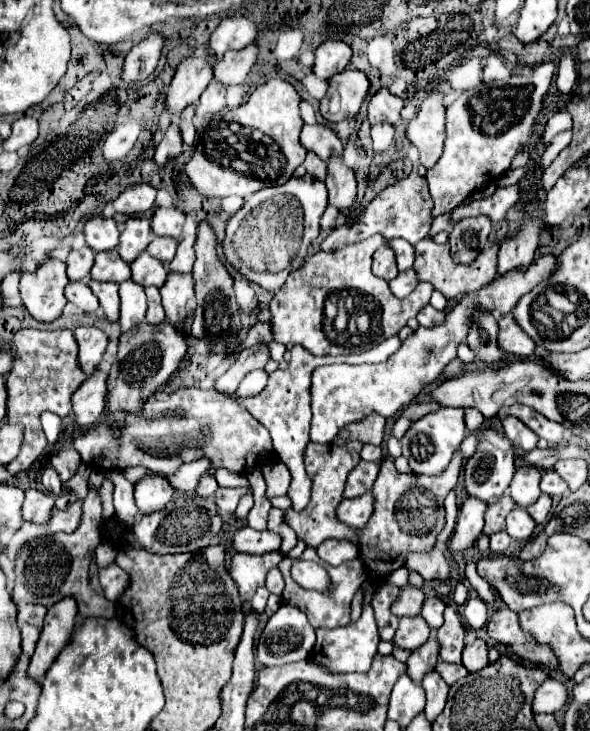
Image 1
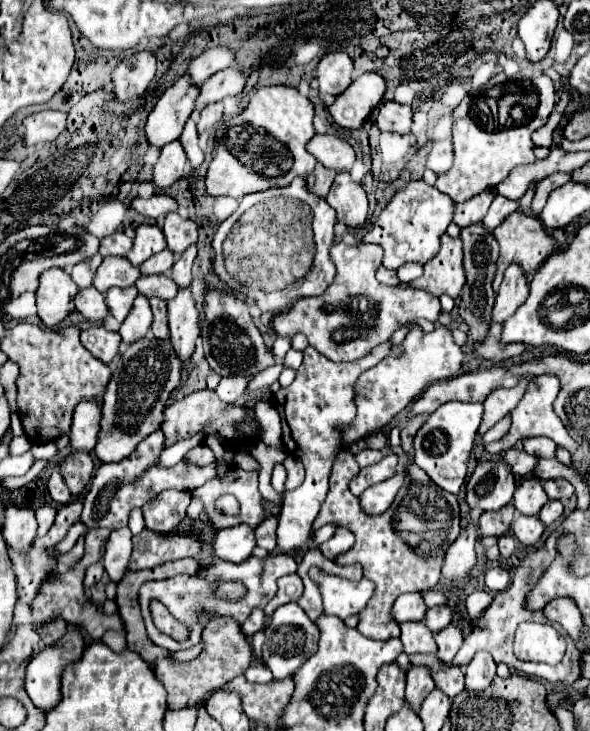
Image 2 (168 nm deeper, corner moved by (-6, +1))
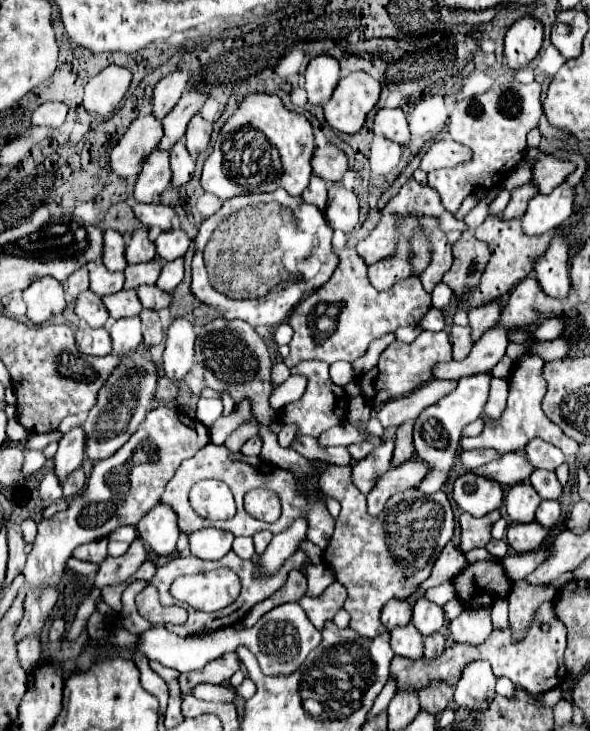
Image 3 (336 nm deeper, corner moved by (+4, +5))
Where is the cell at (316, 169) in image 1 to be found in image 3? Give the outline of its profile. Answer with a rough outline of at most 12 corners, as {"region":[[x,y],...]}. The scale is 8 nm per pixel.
{"region":[[312,176],[302,200],[326,208],[326,182]]}

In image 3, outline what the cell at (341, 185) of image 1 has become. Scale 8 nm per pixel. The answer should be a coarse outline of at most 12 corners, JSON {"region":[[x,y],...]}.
{"region":[[334,186],[326,222],[344,234],[358,224],[358,198]]}

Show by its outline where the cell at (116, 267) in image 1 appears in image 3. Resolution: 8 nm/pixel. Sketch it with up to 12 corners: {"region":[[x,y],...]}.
{"region":[[100,260],[86,264],[90,290],[116,294],[124,286],[122,272],[108,272]]}

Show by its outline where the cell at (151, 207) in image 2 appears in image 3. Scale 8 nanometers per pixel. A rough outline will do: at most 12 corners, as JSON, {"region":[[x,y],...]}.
{"region":[[134,204],[136,218],[160,230],[172,228],[174,210],[162,204]]}

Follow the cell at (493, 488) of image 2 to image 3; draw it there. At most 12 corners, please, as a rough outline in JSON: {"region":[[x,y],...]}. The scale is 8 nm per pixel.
{"region":[[466,472],[452,498],[464,512],[484,516],[500,508],[494,480]]}

